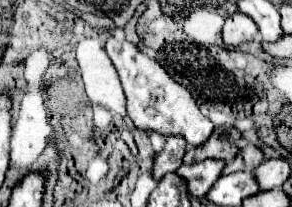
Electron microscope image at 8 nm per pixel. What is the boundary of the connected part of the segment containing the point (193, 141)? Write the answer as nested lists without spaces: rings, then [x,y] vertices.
[[[113,37],[107,41],[105,51],[111,57],[123,83],[127,95],[127,113],[139,129],[159,131],[163,135],[183,135],[185,141],[193,147],[209,139],[213,131],[211,119],[201,113],[197,99],[183,85],[179,85],[155,59],[147,57],[135,43],[125,39],[117,41]]]

